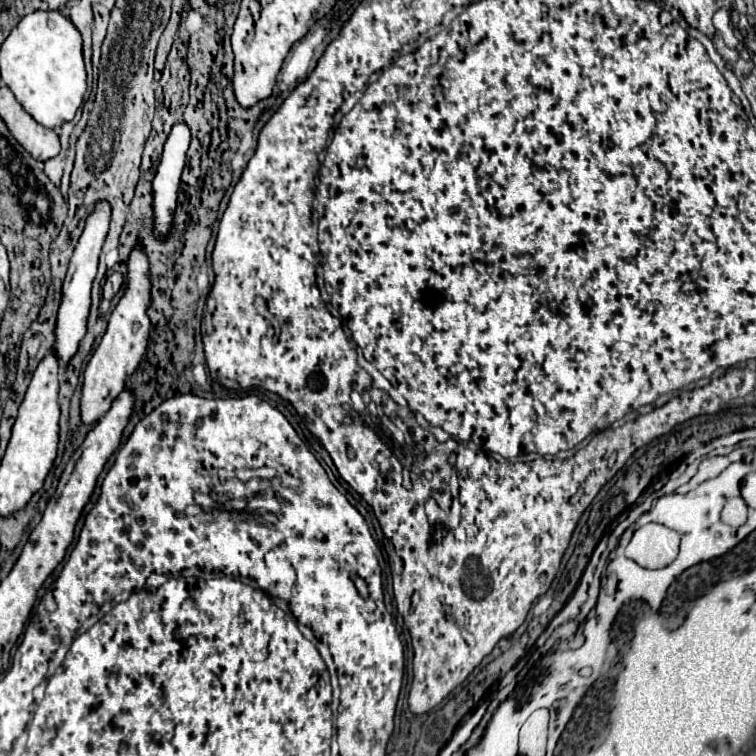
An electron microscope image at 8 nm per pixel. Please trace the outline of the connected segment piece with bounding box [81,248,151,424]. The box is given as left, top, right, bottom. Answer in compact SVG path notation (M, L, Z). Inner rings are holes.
M135 248L129 258L129 274L127 274L127 288L123 298L119 300L117 308L113 310L109 318L109 326L105 336L101 338L97 350L93 352L85 372L83 372L83 390L81 390L81 420L83 424L95 424L109 408L113 398L125 388L127 378L137 368L141 356L145 354L147 336L151 322L145 314L149 306L149 268L147 268L147 256L141 248Z

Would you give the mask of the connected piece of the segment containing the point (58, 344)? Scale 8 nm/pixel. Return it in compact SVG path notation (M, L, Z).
M101 202L97 204L97 208L93 210L93 214L87 220L87 226L75 246L75 252L71 256L69 262L69 270L67 270L67 278L63 282L63 296L61 296L61 304L59 304L59 312L57 312L57 322L55 322L55 356L59 358L59 362L63 366L69 364L69 360L77 354L81 340L87 334L87 316L89 316L89 306L91 306L91 284L95 280L97 274L97 258L101 252L101 246L105 242L107 230L109 230L109 214L111 208L109 204Z

